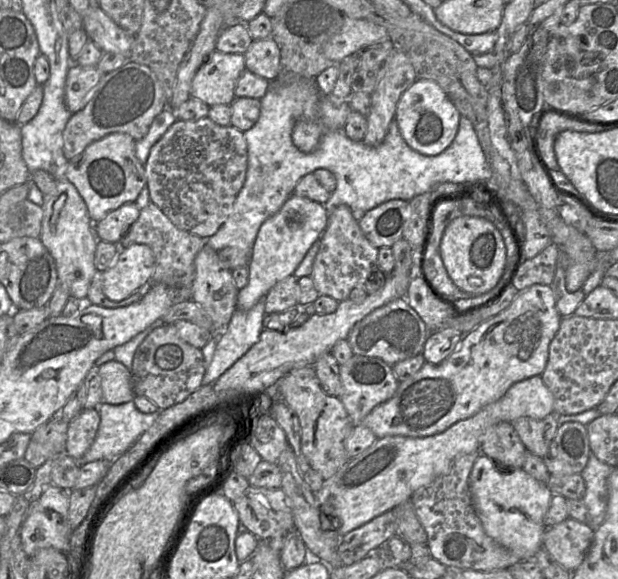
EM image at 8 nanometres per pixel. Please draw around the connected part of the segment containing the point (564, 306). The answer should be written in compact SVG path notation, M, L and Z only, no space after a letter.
M559 250L555 276L550 286L555 297L556 308L562 318L574 315L576 308L585 298L582 289L575 292L569 292L566 289L565 274L570 263L574 263L574 261L571 261L565 253Z

